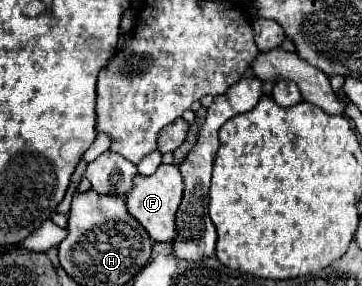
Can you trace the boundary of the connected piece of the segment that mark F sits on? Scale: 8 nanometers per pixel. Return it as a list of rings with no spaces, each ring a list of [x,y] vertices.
[[[160,165],[158,171],[150,177],[144,175],[134,175],[132,187],[126,195],[126,205],[128,211],[134,219],[142,223],[142,227],[148,231],[150,239],[158,243],[172,243],[176,237],[176,211],[182,201],[182,175],[176,165]]]

